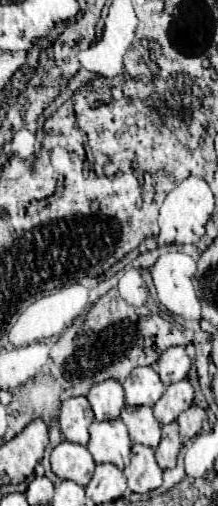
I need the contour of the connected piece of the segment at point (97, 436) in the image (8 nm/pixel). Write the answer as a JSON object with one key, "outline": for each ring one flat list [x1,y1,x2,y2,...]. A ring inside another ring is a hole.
{"outline":[[120,419,114,421,94,421,90,425,88,451,96,463,112,463,124,469,130,463,130,435]]}

